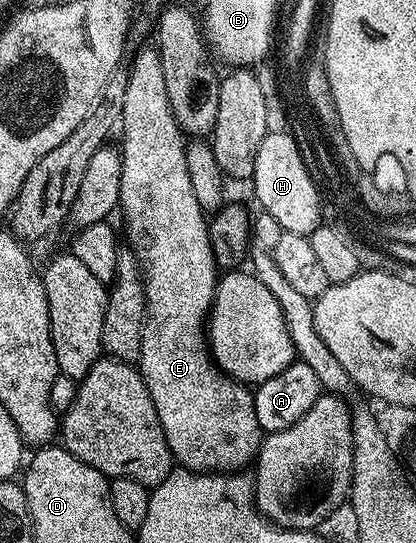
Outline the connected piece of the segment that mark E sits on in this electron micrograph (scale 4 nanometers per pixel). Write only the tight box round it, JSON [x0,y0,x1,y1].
[119,47,263,474]

